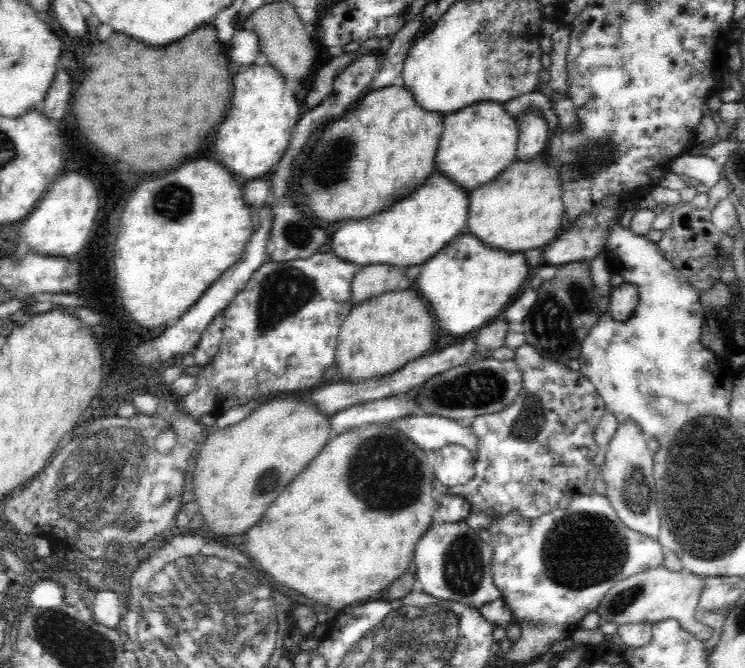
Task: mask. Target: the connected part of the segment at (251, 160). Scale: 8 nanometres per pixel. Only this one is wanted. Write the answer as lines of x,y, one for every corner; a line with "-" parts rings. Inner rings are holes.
249,26
236,32
227,46
228,58
242,69
234,77
234,98
232,108
220,128
216,130
214,148
218,150
218,160
228,170
242,178
262,178
272,172
274,164
280,162
288,144
293,126
299,122
302,106
296,97
286,91
285,80
270,65
255,65
261,54
259,37

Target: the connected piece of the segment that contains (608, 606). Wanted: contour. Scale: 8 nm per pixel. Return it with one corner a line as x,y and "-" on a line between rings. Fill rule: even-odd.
665,567
652,568
648,572
640,572
627,580
618,582
611,590
608,590
596,608
593,610
604,622
615,624
656,624
662,620
674,619
682,628
687,629
696,638
706,639
712,636
712,629
700,624
695,619
695,608
700,592
702,592
702,579
682,570
682,572
670,572

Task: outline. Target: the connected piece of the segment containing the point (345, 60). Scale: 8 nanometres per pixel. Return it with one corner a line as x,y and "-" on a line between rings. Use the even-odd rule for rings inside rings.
359,49
358,51
351,53
341,53
328,64
326,63
326,65
318,72
316,82
313,84
313,89
303,102
305,113
321,106
321,102
324,102
326,97
332,94
336,72
348,67
352,62
355,62
357,58
362,55
363,50
364,49

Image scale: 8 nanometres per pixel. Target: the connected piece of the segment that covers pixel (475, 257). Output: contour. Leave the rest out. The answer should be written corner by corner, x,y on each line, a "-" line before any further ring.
468,231
451,238
444,248
429,256
419,267
420,273
416,278
419,294
428,300
438,325
448,330
450,334
473,332
502,317
503,311
519,296
523,287
527,285
531,273
534,272
528,265
524,252
500,250
484,243

